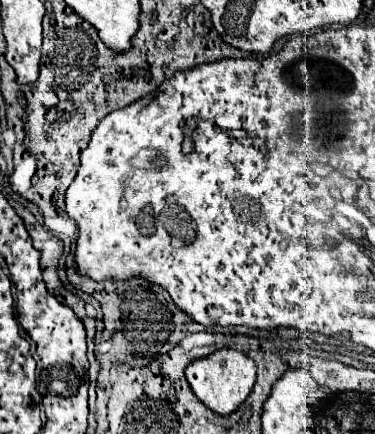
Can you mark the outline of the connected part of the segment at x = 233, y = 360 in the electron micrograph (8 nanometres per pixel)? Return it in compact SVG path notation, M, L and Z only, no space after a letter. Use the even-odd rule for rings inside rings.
M220 348L210 356L198 358L194 362L188 364L186 368L186 378L190 388L194 390L194 394L216 414L228 416L230 412L234 412L250 394L254 380L256 380L256 364L252 358L248 358L246 354L234 350L234 348Z

